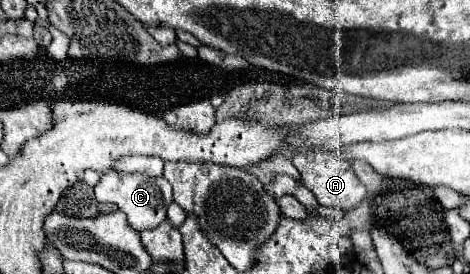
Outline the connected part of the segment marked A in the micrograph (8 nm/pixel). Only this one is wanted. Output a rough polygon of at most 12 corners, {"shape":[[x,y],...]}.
{"shape":[[334,153],[294,155],[302,183],[324,207],[352,211],[366,187]]}

